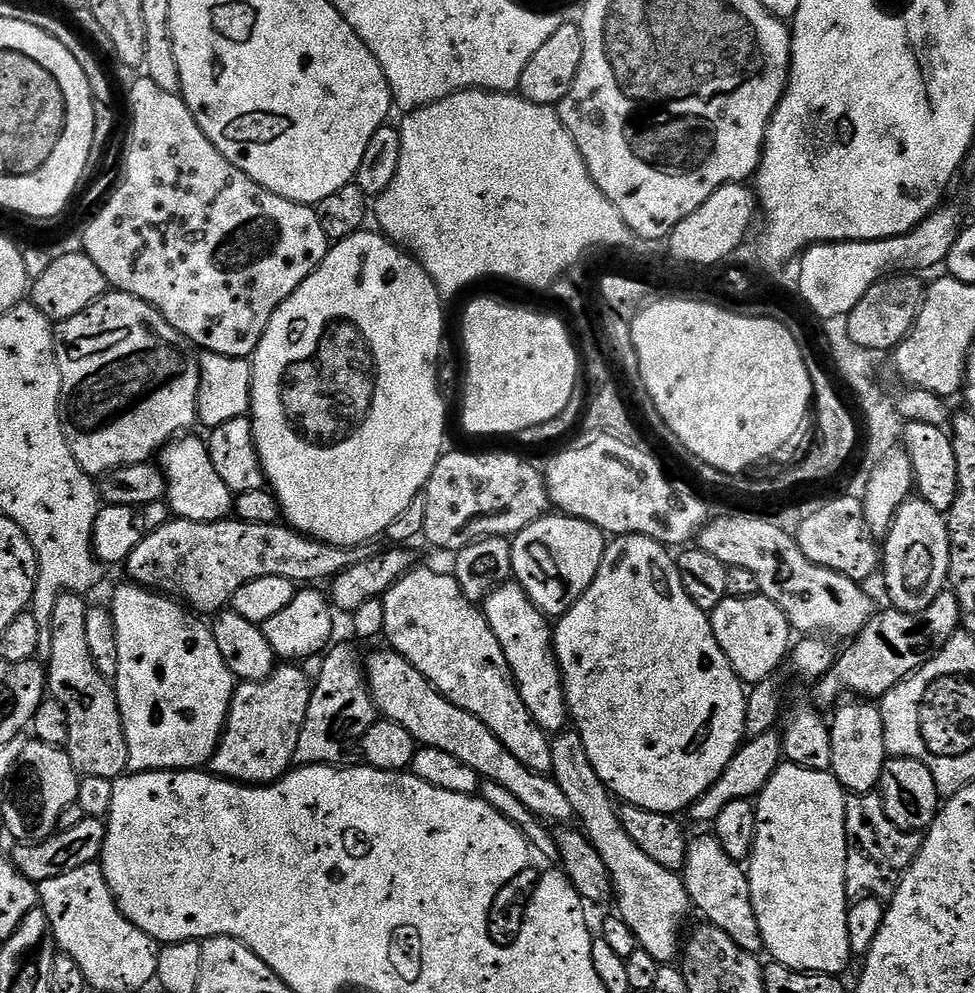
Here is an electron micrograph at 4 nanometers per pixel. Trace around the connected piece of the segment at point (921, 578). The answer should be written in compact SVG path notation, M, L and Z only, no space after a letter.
M909 498L892 519L892 531L888 533L882 544L882 576L884 572L884 584L888 587L888 596L891 607L896 608L899 612L921 612L930 606L930 602L934 602L934 598L938 598L940 592L945 591L948 584L948 567L950 566L950 538L948 537L948 521L945 513L934 510L934 506L930 506L925 500L919 498Z

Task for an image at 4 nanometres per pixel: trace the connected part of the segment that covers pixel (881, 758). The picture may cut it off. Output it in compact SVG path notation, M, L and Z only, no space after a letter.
M844 702L835 709L836 717L831 717L830 727L832 733L830 734L830 747L832 763L832 775L838 778L840 785L849 793L855 794L857 792L874 792L877 791L880 783L880 775L884 769L884 764L888 761L889 754L886 750L886 734L882 726L882 714L879 707L872 702L852 702L856 704L848 704Z

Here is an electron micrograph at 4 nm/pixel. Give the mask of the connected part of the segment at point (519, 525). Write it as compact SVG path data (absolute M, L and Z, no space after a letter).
M445 451L422 495L426 498L423 539L449 554L491 536L515 537L550 508L545 473L508 452Z

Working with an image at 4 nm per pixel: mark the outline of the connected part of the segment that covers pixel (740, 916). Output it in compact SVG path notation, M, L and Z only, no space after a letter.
M715 835L700 836L697 840L695 837L689 843L682 879L693 909L697 913L700 911L707 923L722 930L722 934L730 934L732 941L742 946L742 950L753 954L764 952L764 939L762 930L758 930L758 914L754 914L747 871L722 850L722 842L718 842Z

